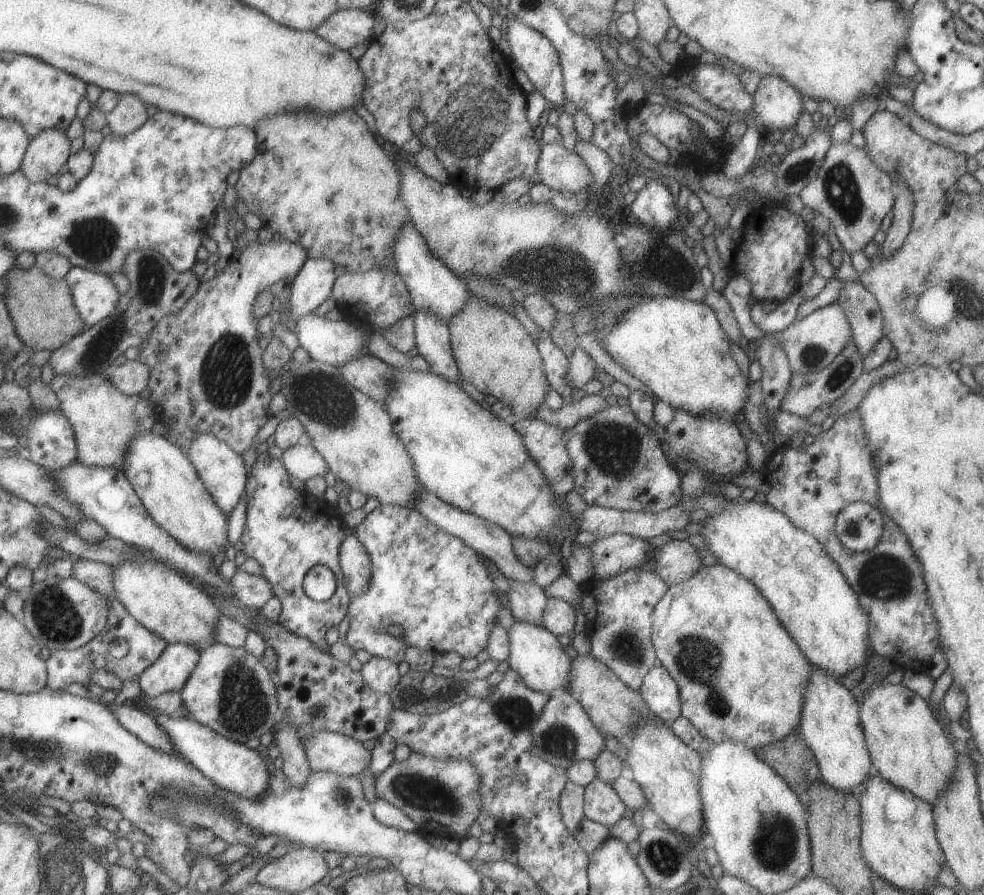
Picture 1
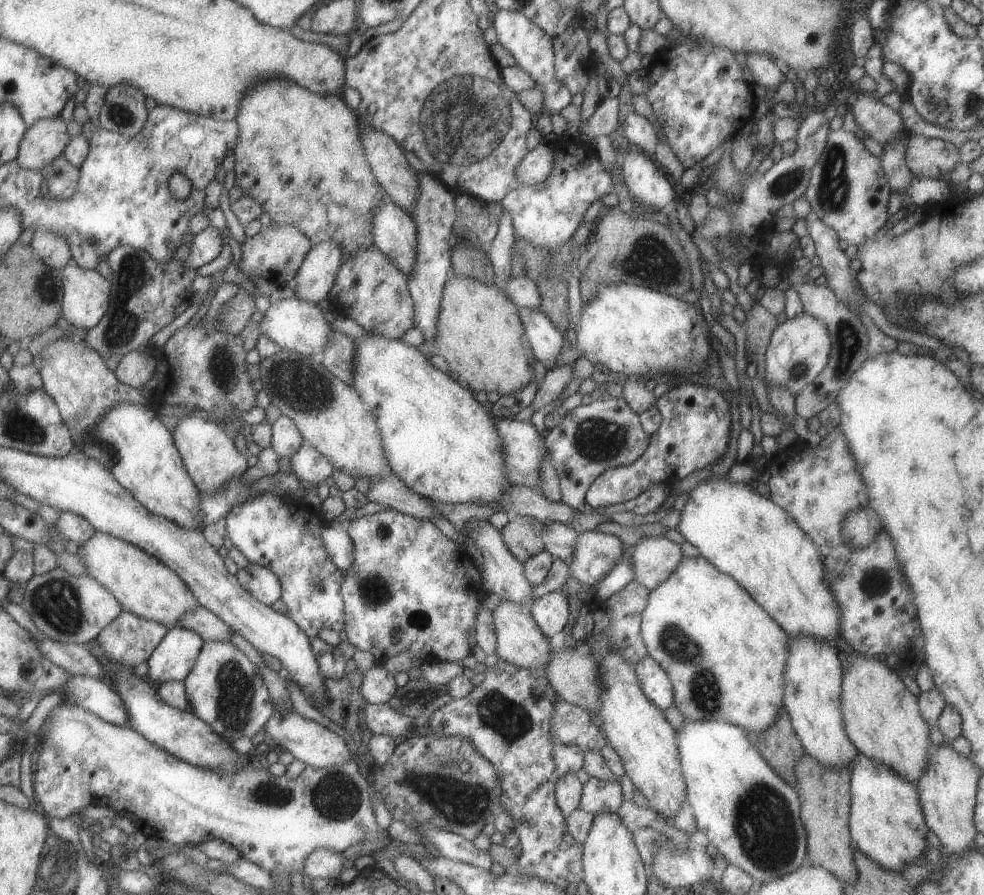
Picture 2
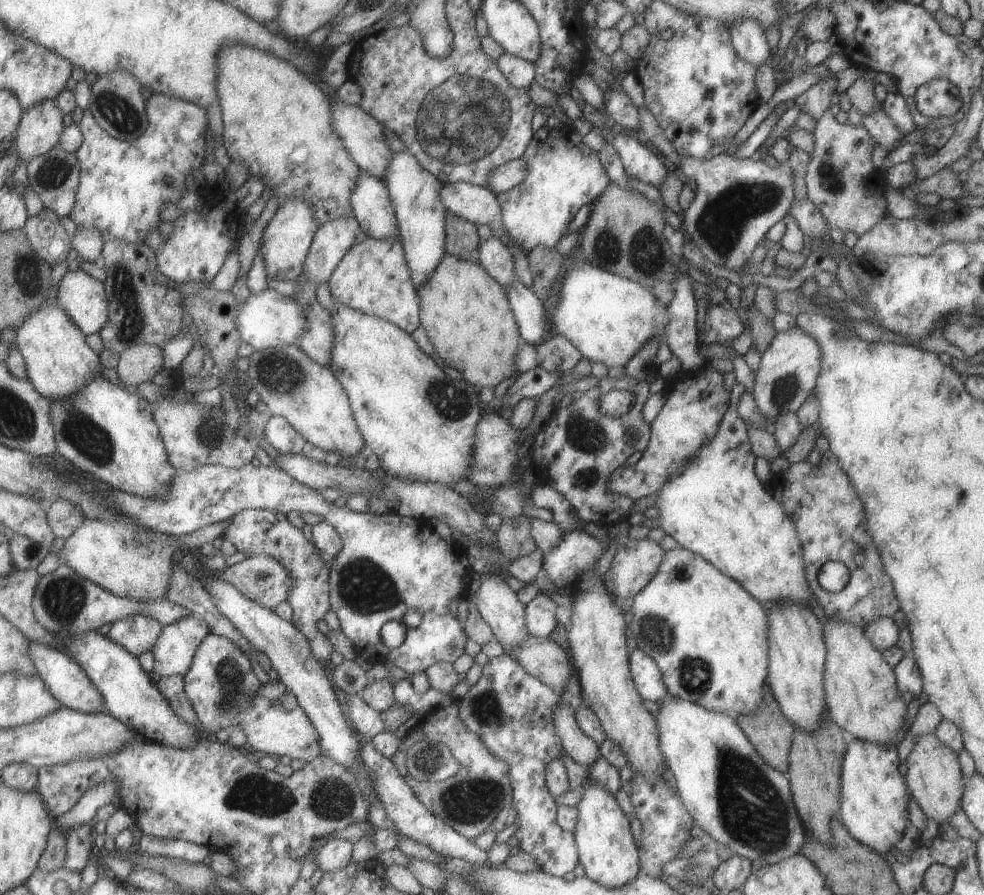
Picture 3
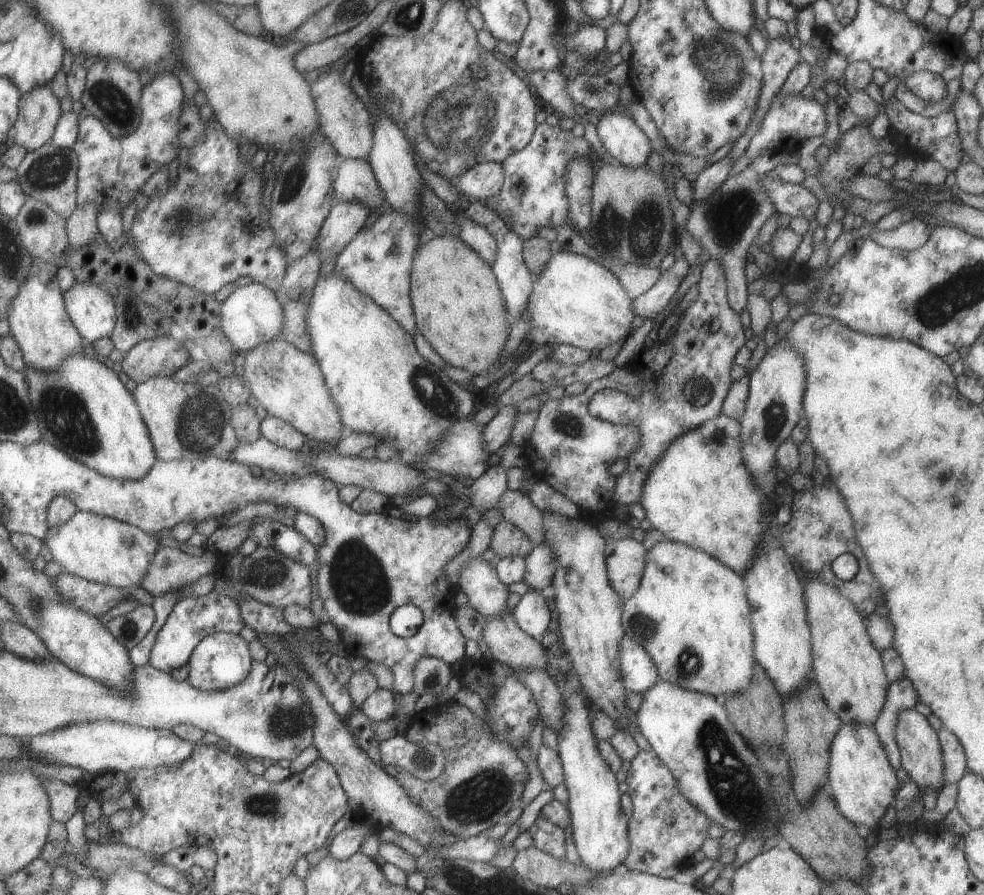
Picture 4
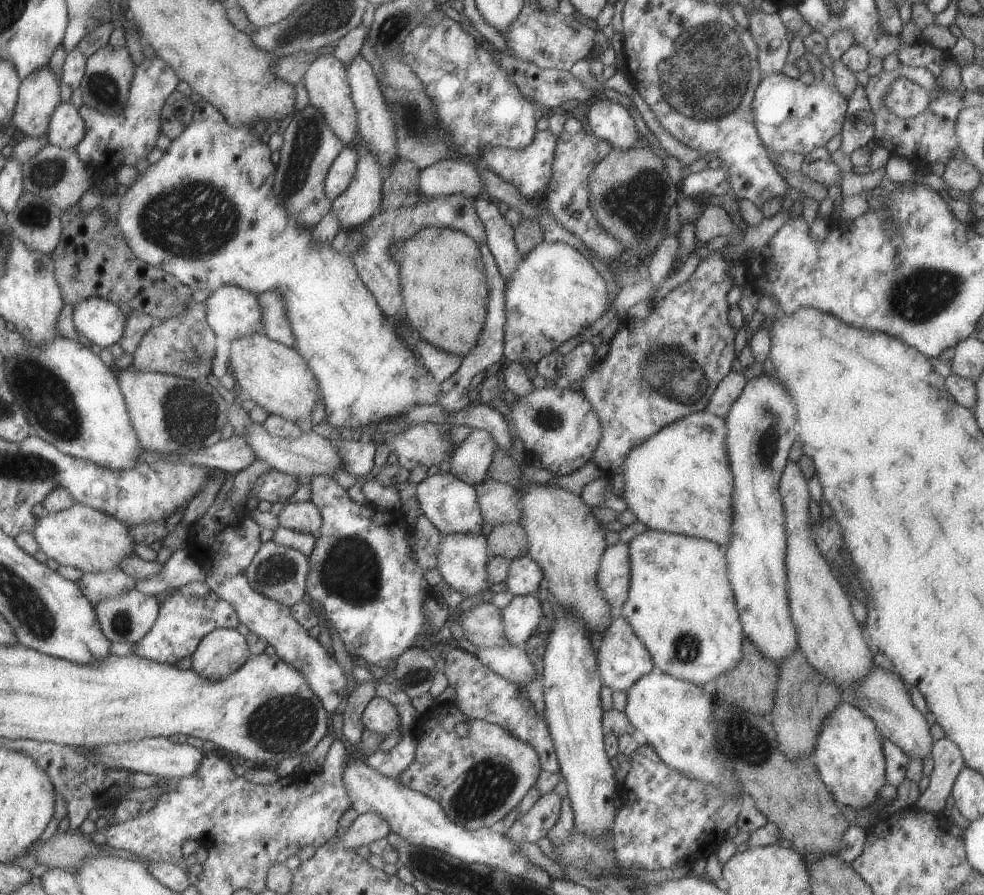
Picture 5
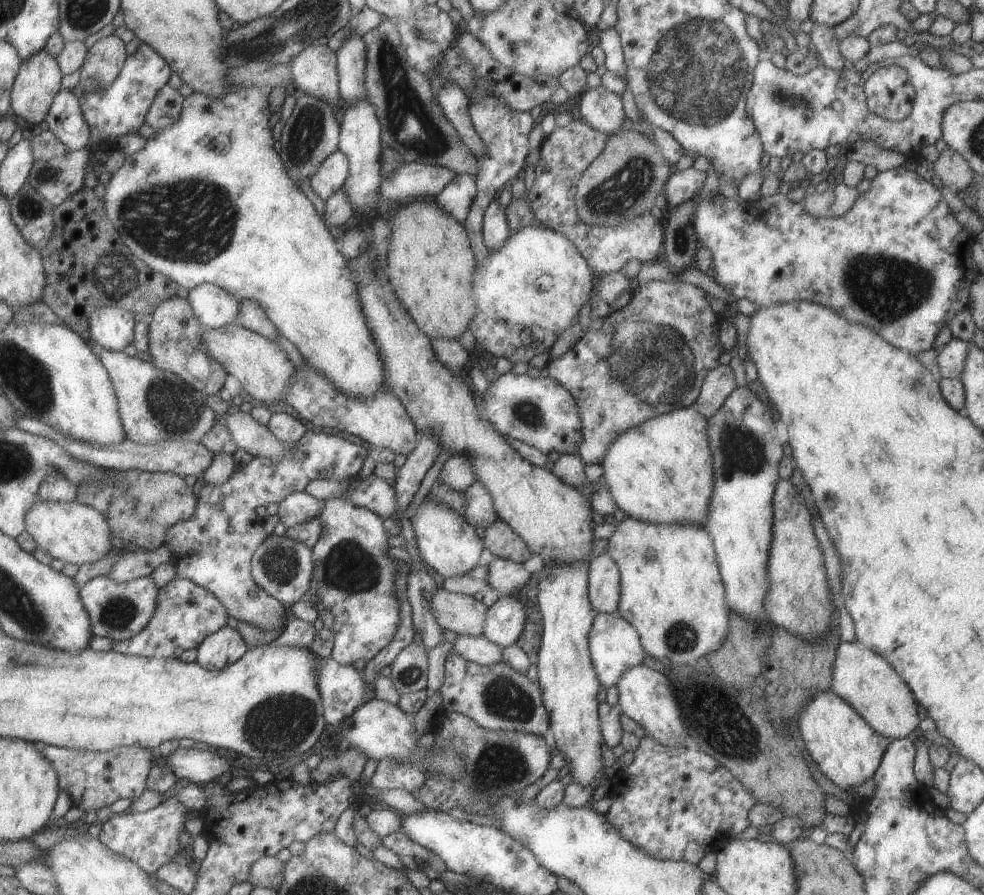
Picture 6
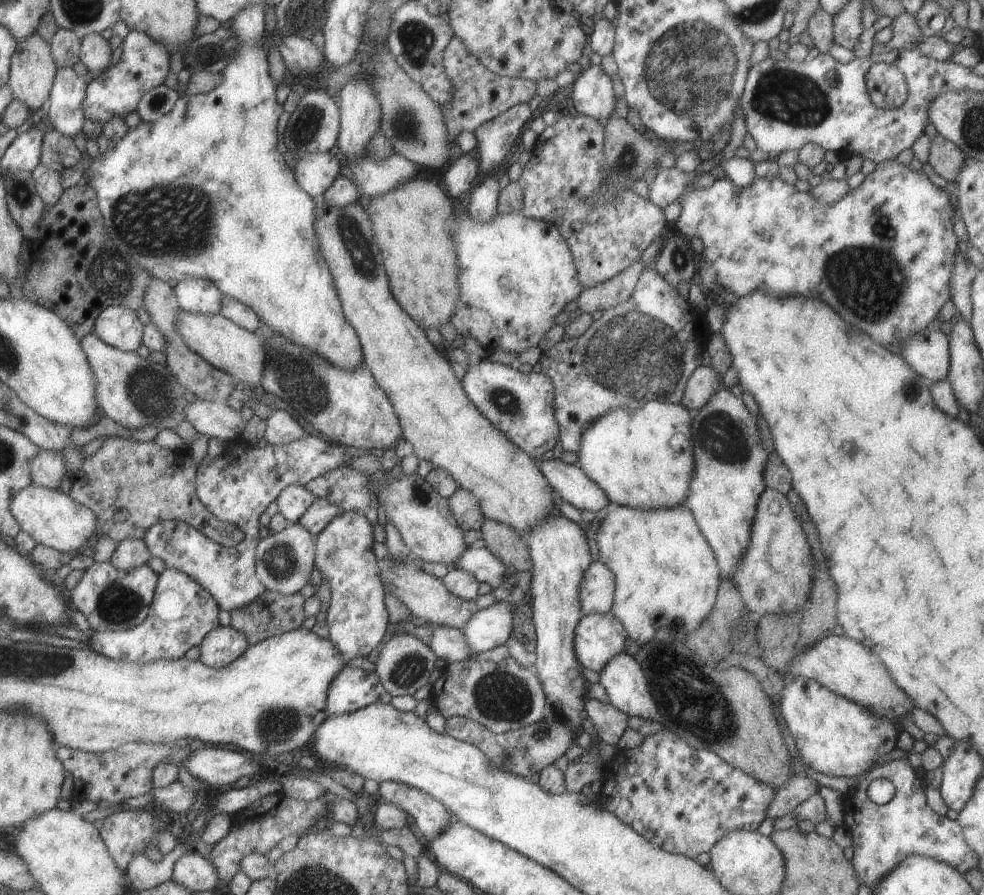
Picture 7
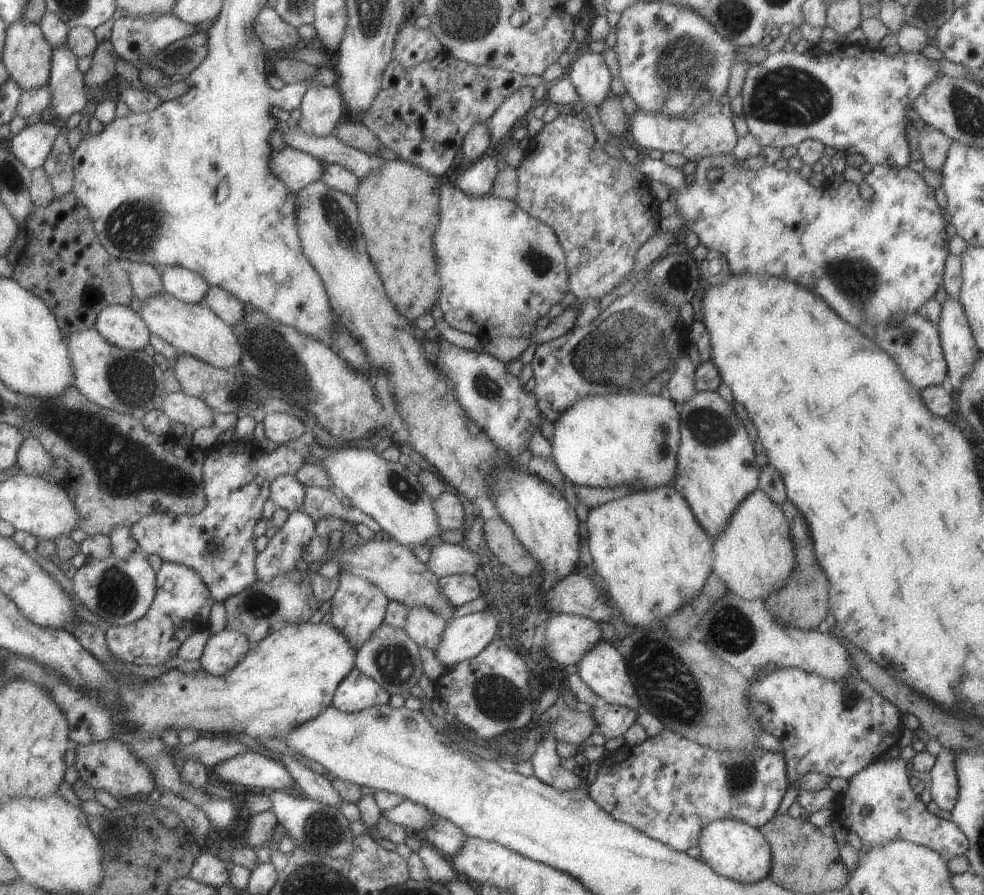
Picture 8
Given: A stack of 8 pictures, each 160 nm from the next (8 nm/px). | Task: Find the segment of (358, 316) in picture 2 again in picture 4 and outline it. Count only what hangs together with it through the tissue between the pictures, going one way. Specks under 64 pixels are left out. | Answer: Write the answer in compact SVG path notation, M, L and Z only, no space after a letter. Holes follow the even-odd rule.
M387 210L377 217L369 229L359 229L335 257L332 270L336 277L350 282L360 293L367 295L411 336L418 333L410 299L410 274L419 234L421 226L401 213Z

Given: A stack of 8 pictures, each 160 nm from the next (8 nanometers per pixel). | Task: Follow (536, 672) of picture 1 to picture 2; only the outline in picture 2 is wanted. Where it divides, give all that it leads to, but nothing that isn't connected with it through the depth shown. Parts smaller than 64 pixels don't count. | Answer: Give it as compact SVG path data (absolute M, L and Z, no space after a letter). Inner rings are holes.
M499 600L495 610L491 610L491 622L494 626L496 648L495 654L501 660L509 662L519 668L529 668L529 670L543 669L549 660L549 642L541 634L532 620L530 608L523 604L515 604L509 600Z

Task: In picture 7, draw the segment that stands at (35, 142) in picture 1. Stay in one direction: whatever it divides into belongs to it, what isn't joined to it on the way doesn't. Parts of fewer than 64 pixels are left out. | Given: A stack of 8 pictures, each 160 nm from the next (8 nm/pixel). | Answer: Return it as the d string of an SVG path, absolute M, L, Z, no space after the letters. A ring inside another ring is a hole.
M36 32L23 38L21 42L16 42L9 64L8 86L13 94L13 99L23 102L32 111L34 117L39 115L45 100L49 98L55 70L57 67L51 57L49 43L45 42Z

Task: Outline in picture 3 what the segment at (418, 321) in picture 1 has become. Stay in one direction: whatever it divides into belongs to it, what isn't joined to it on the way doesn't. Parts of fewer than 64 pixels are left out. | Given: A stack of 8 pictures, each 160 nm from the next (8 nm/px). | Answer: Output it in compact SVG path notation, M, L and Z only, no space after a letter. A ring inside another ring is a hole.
M407 150L392 153L383 182L395 211L409 276L417 292L446 254L445 217L449 212L439 196L442 183L421 168L417 159Z

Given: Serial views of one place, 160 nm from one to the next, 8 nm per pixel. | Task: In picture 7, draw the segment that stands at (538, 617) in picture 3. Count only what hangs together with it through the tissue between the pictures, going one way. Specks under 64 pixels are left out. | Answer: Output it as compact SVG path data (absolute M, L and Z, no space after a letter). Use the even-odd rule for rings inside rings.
M506 597L485 610L476 610L465 622L461 634L473 655L504 645L505 640L510 637L513 612L509 602Z

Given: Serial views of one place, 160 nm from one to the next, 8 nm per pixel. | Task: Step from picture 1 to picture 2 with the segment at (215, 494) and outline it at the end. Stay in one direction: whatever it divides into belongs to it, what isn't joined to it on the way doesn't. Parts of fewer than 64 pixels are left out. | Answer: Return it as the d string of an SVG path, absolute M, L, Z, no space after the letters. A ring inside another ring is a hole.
M195 413L187 417L179 417L171 438L175 450L181 458L181 466L189 474L189 478L198 492L215 494L231 478L241 476L247 469L247 456L237 450L233 439L225 434L225 430L219 424L210 422L201 414Z

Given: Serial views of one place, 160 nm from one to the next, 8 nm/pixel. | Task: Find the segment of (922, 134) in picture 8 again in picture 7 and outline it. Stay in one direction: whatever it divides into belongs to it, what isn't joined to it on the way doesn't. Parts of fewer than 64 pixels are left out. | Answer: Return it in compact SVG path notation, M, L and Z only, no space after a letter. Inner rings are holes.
M938 133L930 139L928 163L939 177L946 182L954 182L963 166L964 155L953 142Z

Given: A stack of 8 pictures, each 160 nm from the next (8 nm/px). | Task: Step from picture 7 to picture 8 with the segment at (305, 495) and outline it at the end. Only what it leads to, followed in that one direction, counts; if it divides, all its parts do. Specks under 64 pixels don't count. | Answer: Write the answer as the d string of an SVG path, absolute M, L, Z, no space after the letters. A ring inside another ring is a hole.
M290 475L277 476L269 486L269 498L275 507L283 508L287 512L302 509L304 487Z

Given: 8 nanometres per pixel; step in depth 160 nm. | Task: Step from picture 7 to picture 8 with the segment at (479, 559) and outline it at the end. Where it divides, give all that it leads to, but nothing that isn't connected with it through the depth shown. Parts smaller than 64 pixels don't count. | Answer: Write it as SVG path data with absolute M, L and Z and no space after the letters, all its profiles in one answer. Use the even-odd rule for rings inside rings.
M441 542L429 546L428 550L430 557L425 566L437 578L457 574L474 576L480 566L474 553L463 546Z

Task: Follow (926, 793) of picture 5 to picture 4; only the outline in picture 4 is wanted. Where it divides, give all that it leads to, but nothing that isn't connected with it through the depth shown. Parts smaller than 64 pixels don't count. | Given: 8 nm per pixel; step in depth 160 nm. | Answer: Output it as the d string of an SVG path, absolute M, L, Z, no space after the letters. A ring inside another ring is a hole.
M943 726L938 729L936 736L941 747L944 762L943 784L958 782L967 772L963 747L957 740L957 737Z

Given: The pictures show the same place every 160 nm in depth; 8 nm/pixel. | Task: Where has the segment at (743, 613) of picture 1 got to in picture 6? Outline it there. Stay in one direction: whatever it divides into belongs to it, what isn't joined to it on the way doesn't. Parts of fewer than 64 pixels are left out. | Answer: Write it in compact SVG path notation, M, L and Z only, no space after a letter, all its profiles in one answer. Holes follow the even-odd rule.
M624 517L623 520L616 522L614 531L607 538L606 553L611 556L611 560L617 566L619 572L619 601L617 604L617 612L623 620L630 626L633 626L635 632L639 636L641 648L650 657L656 659L665 667L677 668L677 666L685 666L685 664L695 664L698 658L705 657L705 654L717 650L721 646L721 642L727 636L727 620L729 620L729 608L724 598L724 588L719 576L719 568L717 568L717 560L713 550L713 542L706 530L697 526L697 524L654 524L636 520L635 518Z

